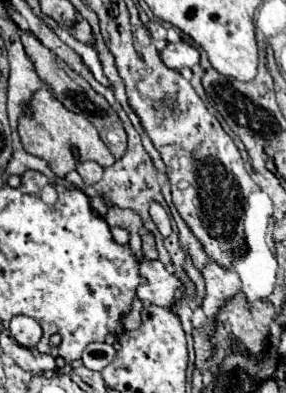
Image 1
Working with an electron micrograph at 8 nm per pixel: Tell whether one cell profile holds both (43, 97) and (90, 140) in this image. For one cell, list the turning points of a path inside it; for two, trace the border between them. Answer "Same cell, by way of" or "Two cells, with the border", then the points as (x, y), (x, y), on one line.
Same cell, by way of (87, 139)

